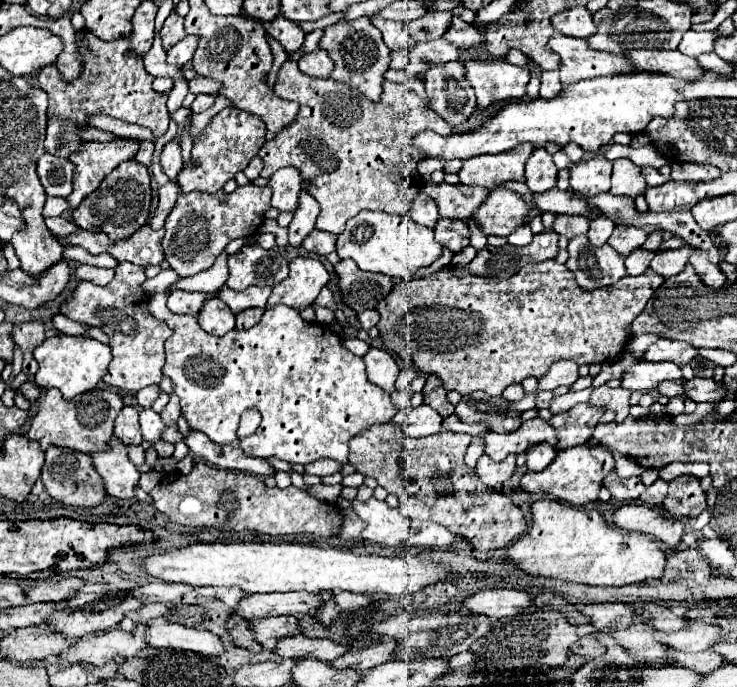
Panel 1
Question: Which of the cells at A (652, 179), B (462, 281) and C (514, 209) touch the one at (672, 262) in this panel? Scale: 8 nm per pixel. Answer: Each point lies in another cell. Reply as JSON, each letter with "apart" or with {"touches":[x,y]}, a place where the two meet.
{"A":"apart","B":{"touches":[657,272]},"C":"apart"}

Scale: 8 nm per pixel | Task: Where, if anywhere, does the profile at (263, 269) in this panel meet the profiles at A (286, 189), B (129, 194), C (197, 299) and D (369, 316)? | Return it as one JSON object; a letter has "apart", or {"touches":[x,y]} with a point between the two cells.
{"A":"apart","B":"apart","C":"apart","D":"apart"}

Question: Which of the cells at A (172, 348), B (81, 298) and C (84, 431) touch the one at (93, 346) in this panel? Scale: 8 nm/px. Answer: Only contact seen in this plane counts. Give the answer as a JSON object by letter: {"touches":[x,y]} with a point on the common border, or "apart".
{"A":"apart","B":{"touches":[110,360]},"C":{"touches":[63,395]}}

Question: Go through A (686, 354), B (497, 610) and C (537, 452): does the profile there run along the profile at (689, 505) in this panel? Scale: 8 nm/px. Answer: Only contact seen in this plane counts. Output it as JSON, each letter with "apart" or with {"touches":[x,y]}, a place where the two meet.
{"A":"apart","B":"apart","C":"apart"}

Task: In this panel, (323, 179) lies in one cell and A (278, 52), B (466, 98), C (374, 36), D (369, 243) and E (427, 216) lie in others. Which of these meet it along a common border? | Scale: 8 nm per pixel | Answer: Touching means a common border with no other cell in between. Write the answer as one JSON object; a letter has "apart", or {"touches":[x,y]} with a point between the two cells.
{"A":{"touches":[279,67]},"B":{"touches":[440,115]},"C":{"touches":[359,92]},"D":{"touches":[372,210]},"E":{"touches":[411,201]}}

